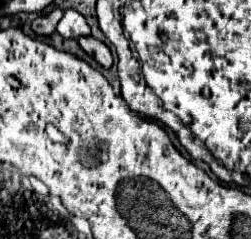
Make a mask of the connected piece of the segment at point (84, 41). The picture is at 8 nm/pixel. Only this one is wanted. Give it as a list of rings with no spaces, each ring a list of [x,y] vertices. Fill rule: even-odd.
[[[87,36],[87,38],[79,38],[77,42],[79,42],[81,50],[87,52],[89,56],[93,56],[103,68],[111,68],[111,64],[113,64],[113,56],[111,56],[109,48],[107,48],[103,42],[99,42],[99,40],[91,38],[91,36]]]

